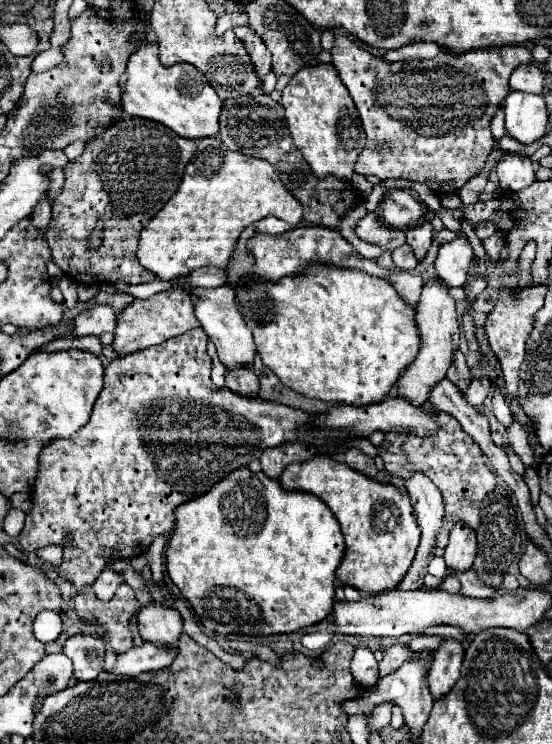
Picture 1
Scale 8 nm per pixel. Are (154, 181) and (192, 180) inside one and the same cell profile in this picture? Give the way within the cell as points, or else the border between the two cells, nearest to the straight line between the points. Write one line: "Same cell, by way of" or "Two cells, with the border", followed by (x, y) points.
Two cells, with the border (140, 234), (143, 227), (150, 223), (150, 220), (155, 217), (161, 210), (161, 207), (167, 203), (179, 188), (185, 169), (197, 150), (196, 140)

